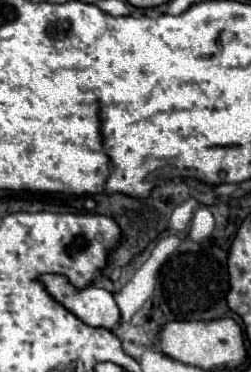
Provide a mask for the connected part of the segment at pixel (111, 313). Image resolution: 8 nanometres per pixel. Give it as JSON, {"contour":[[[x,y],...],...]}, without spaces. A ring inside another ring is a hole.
{"contour":[[[40,275],[40,283],[46,287],[46,291],[62,305],[66,307],[72,315],[76,315],[82,323],[92,325],[92,327],[104,327],[104,329],[112,329],[118,321],[120,321],[120,309],[112,297],[110,291],[100,289],[96,285],[88,285],[84,289],[74,287],[64,275]]]}

